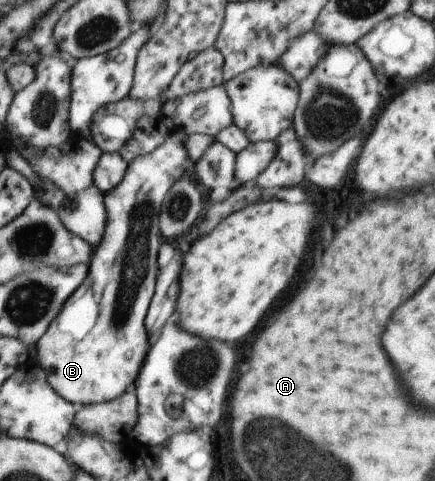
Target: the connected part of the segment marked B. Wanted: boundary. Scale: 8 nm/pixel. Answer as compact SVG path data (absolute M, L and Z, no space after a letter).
M170 134L153 152L134 158L123 180L103 194L107 222L101 242L90 256L86 279L31 347L32 363L43 369L53 390L78 407L112 401L123 394L134 386L139 366L146 359L149 339L145 314L155 290L160 210L173 183L185 174L183 139Z

